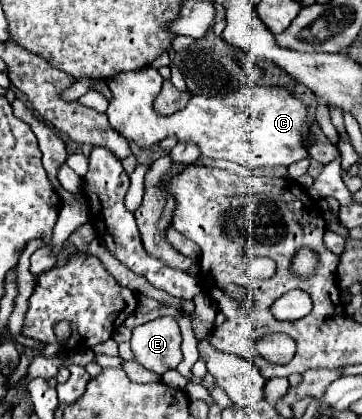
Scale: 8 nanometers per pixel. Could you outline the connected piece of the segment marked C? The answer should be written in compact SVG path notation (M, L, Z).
M153 67L119 73L105 79L111 89L107 117L111 129L135 141L139 147L153 147L165 137L195 143L203 157L227 159L241 163L247 169L291 165L307 155L305 145L311 141L309 123L305 123L307 105L291 95L289 89L279 85L249 85L225 97L199 97L195 95L185 109L173 115L155 111L155 99L161 93L163 77Z

